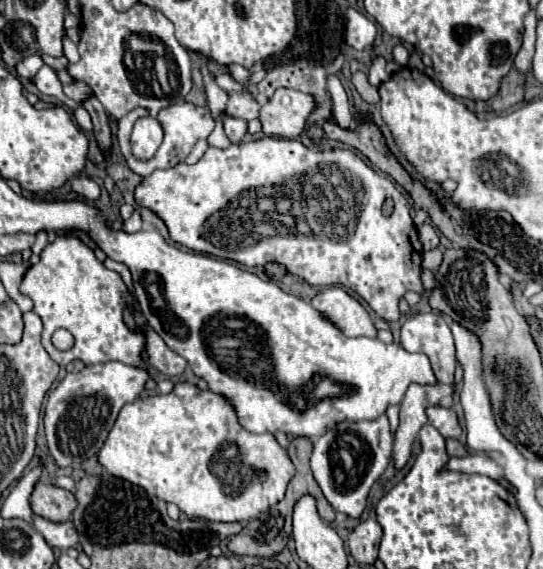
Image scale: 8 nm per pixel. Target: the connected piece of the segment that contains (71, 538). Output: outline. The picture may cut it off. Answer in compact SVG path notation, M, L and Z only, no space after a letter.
M33 517L35 529L39 529L39 533L45 537L45 541L51 547L57 549L67 549L67 547L75 547L79 543L79 535L75 531L73 521L63 521L63 523L53 523L49 519L43 517Z

